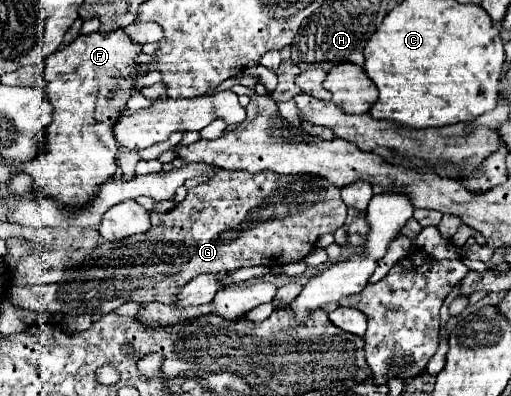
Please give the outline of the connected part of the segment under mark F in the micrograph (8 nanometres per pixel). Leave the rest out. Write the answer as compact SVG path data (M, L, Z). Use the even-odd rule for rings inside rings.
M117 28L117 30L111 30L109 34L99 34L99 32L93 32L93 34L81 34L81 36L77 36L71 44L67 44L67 46L61 48L61 50L57 50L55 54L51 54L51 56L45 60L45 82L47 82L47 90L45 90L45 92L47 92L47 98L49 98L49 102L51 102L51 106L53 106L53 122L51 122L49 128L47 128L45 150L41 152L41 156L37 156L37 160L33 160L33 162L29 162L29 164L21 164L21 166L17 166L17 170L27 172L27 174L33 176L33 180L35 180L35 190L37 190L39 194L45 192L45 196L55 198L57 202L61 202L61 204L67 206L67 208L83 206L83 204L95 194L95 190L97 190L99 184L103 184L105 180L109 180L109 178L113 178L113 176L117 174L117 166L115 166L117 140L115 140L115 134L113 134L113 126L115 126L115 120L119 118L119 114L123 112L127 100L137 92L137 90L135 90L135 80L141 76L139 70L143 68L143 64L137 64L135 58L141 54L141 48L143 48L141 44L133 42L133 40L129 38L129 34L125 34L125 28Z

